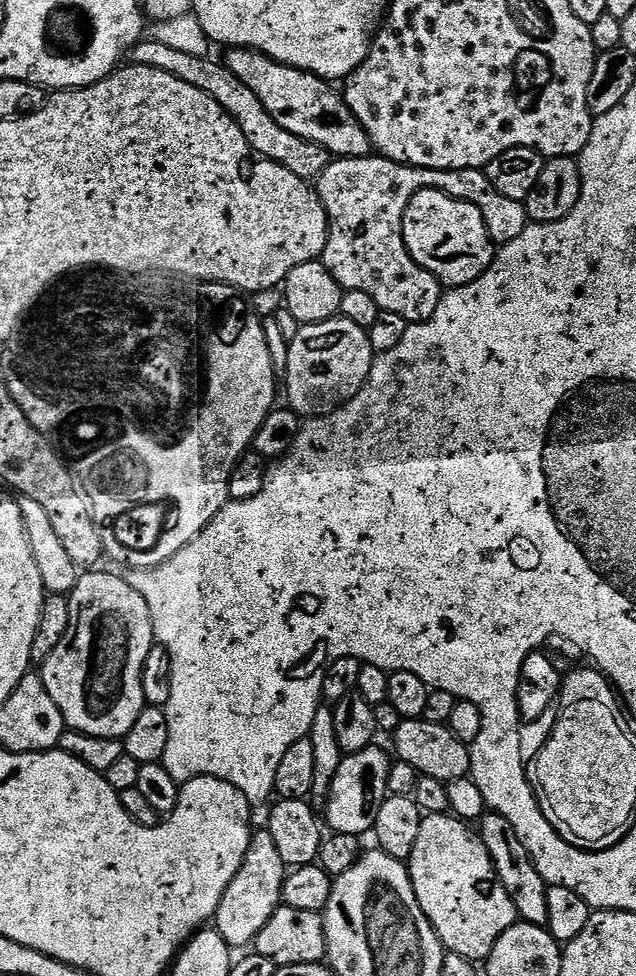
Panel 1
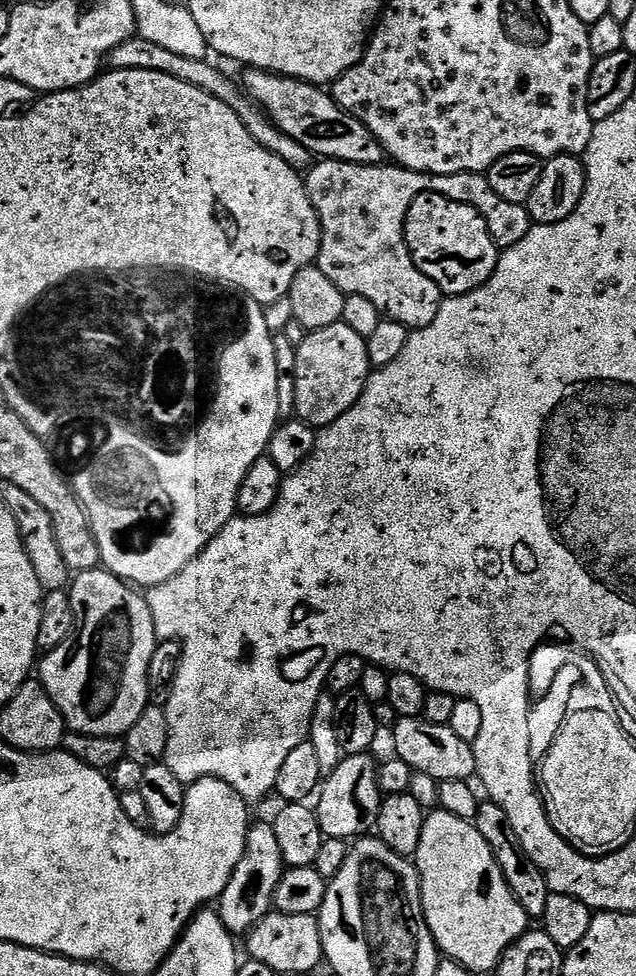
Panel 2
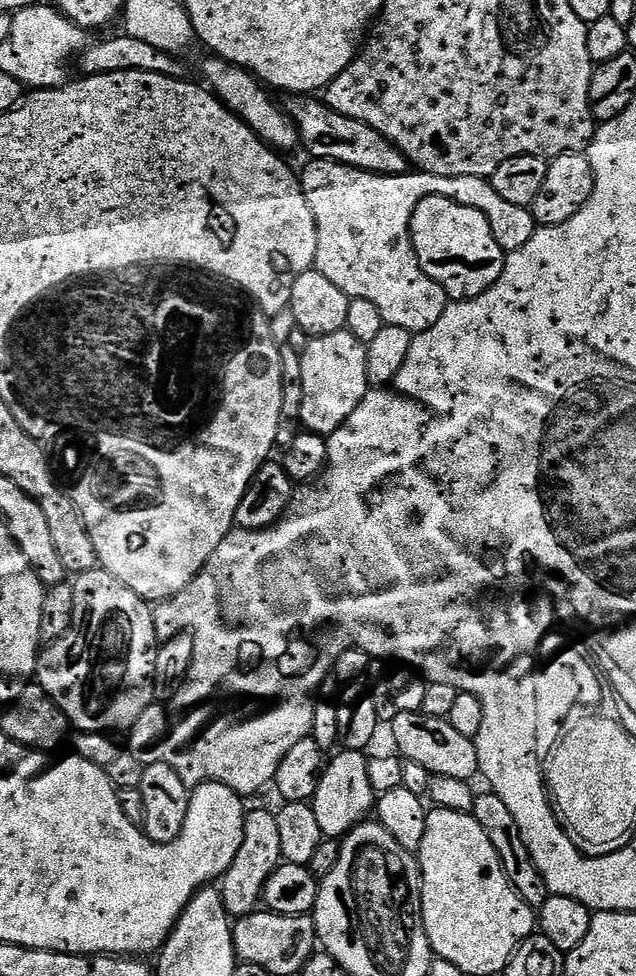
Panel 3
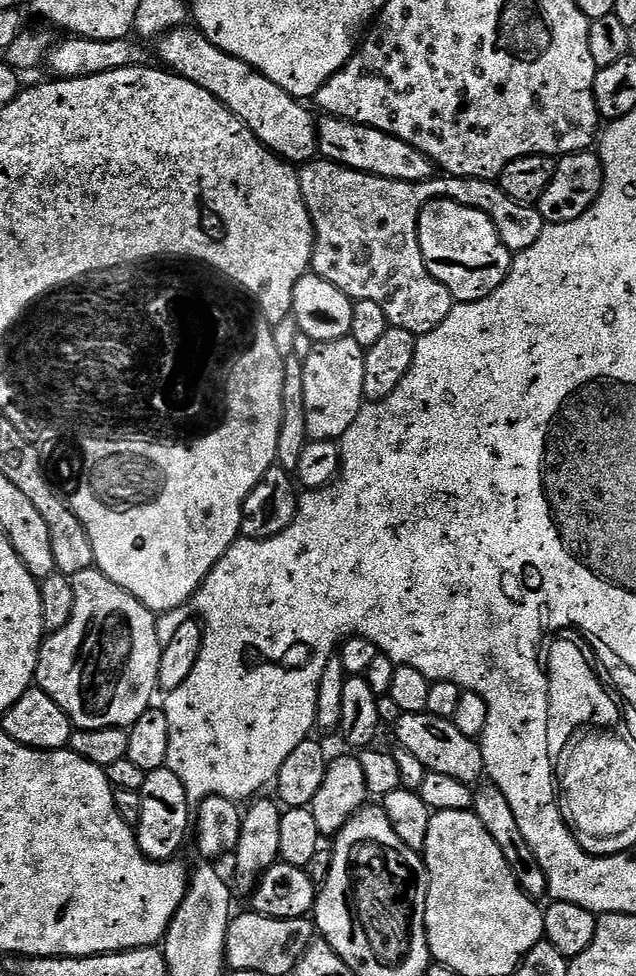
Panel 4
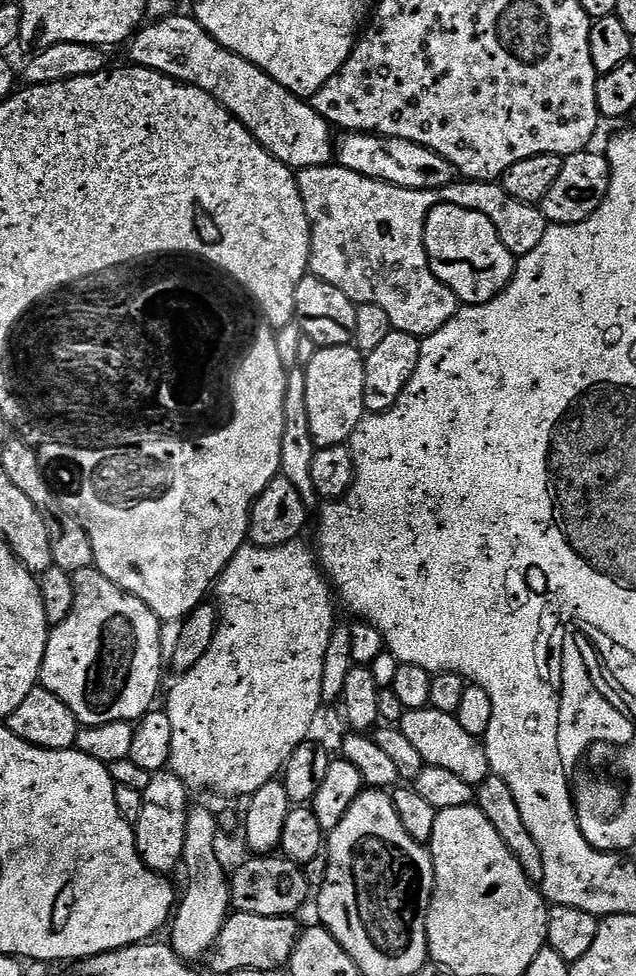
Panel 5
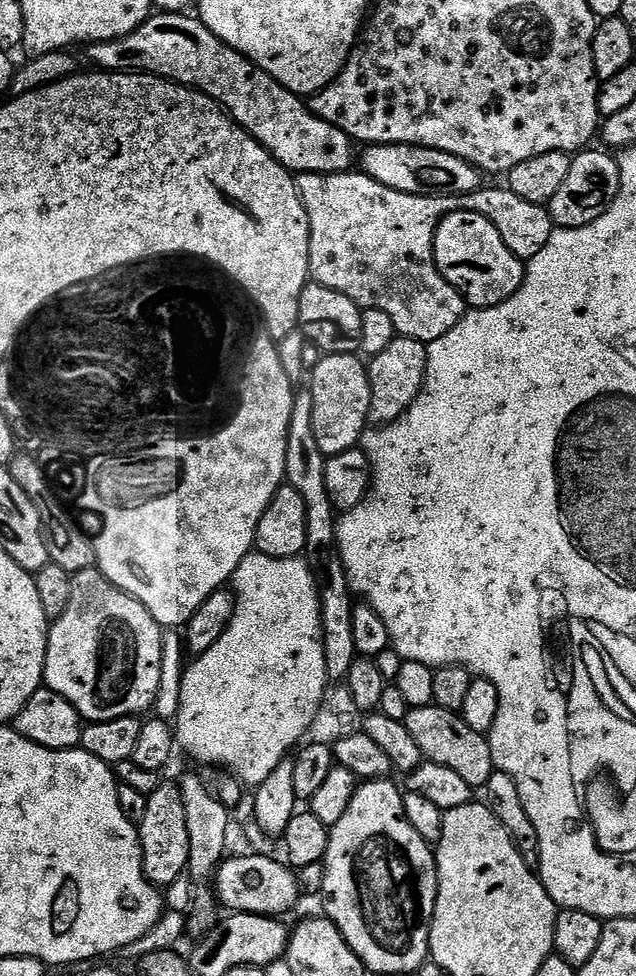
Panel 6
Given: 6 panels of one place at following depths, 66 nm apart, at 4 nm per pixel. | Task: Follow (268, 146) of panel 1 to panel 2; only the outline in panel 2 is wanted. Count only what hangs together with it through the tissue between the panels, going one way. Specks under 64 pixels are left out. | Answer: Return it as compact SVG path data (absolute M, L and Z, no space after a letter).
M139 34L130 37L129 40L122 42L118 46L114 46L114 50L108 55L106 61L107 67L112 70L154 70L162 74L170 74L170 78L178 78L182 82L190 82L190 86L198 86L202 90L206 90L214 98L226 102L226 106L230 106L236 111L238 118L242 118L246 130L250 130L252 137L263 148L270 150L278 158L285 160L294 169L307 169L313 163L314 157L312 153L306 150L306 146L294 142L294 138L290 138L286 133L281 132L268 119L267 115L241 91L237 81L235 84L234 81L227 80L214 65L208 63L207 59L182 58L182 54L173 54L172 51L157 46L154 42L146 42Z

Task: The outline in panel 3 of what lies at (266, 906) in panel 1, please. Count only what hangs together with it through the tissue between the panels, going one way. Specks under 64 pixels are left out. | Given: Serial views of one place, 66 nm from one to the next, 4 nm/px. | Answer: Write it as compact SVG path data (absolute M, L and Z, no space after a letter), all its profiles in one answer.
M256 808L244 818L242 846L238 846L238 854L234 854L234 862L230 862L230 870L222 873L218 887L220 897L224 899L224 909L229 917L249 916L261 907L264 887L274 874L274 870L282 863L282 838L278 834L276 812L267 812L264 808Z

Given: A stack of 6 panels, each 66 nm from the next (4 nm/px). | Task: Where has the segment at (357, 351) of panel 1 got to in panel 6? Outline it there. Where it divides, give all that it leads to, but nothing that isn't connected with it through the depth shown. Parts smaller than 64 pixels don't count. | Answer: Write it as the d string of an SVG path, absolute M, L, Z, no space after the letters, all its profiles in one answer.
M350 352L333 356L324 354L310 372L310 378L313 432L318 450L326 458L353 451L359 445L370 420L370 386L365 361Z

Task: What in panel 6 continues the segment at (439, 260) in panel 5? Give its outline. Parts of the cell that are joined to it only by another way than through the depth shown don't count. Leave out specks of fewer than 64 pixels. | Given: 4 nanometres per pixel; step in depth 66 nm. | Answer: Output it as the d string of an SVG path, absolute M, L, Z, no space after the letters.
M451 212L449 216L440 219L440 225L432 236L432 263L439 276L450 286L454 286L454 290L458 290L469 309L489 308L506 302L506 298L510 298L520 289L526 267L525 261L519 260L506 246L506 242L502 242L502 234L498 234L494 222L473 212Z

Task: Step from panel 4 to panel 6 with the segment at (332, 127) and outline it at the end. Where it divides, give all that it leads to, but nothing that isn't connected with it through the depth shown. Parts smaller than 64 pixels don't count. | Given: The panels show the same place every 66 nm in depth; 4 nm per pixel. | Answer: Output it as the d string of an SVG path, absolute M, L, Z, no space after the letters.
M369 144L363 151L358 156L359 171L374 178L374 182L382 182L382 186L390 186L390 190L398 190L402 194L465 196L482 186L480 169L442 150L423 148L417 144Z

